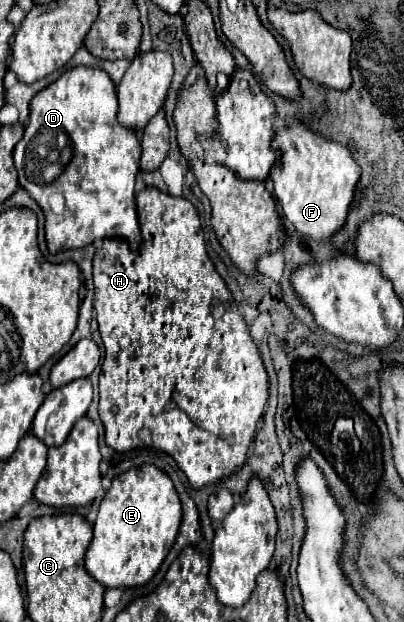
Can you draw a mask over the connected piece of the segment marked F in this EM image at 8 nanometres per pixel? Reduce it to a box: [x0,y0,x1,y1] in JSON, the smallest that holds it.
[270,125,360,241]

